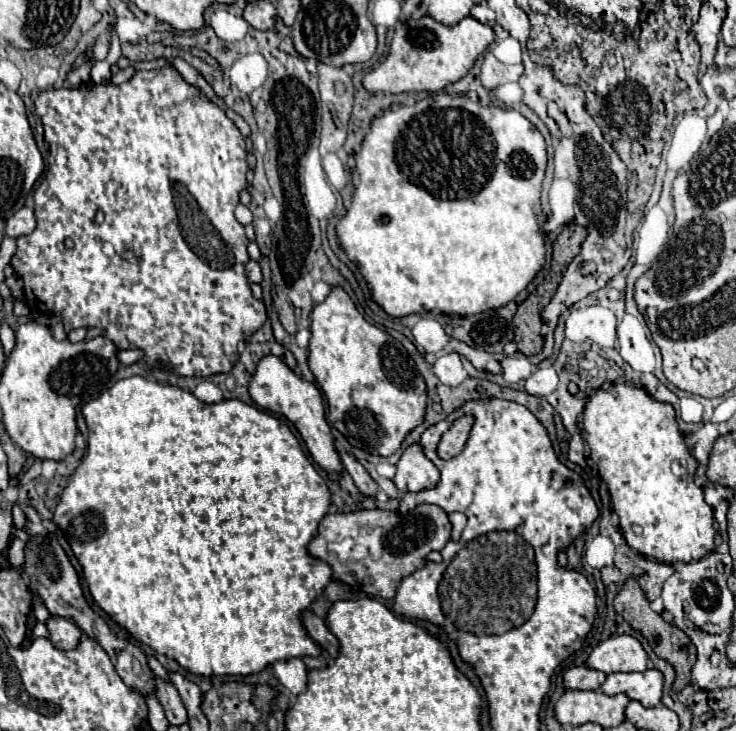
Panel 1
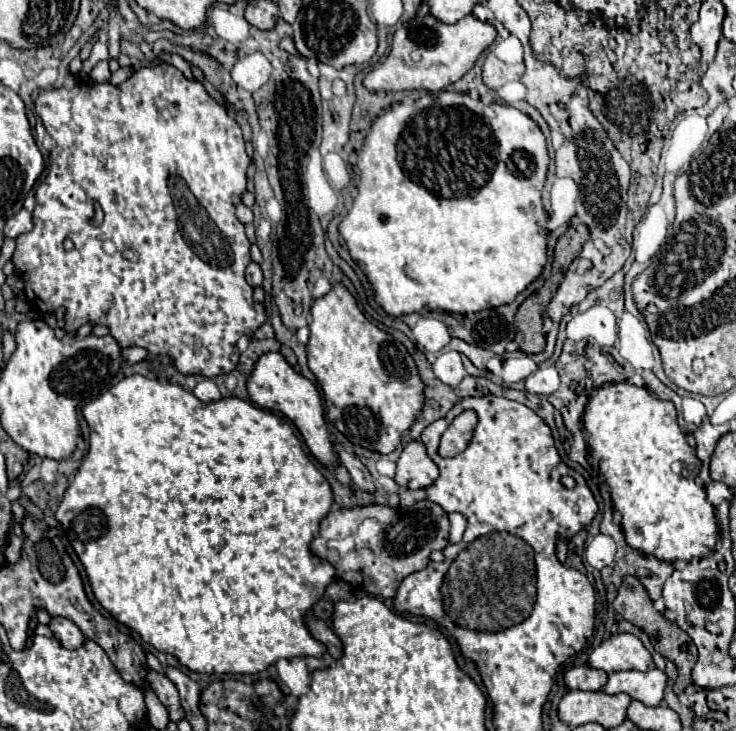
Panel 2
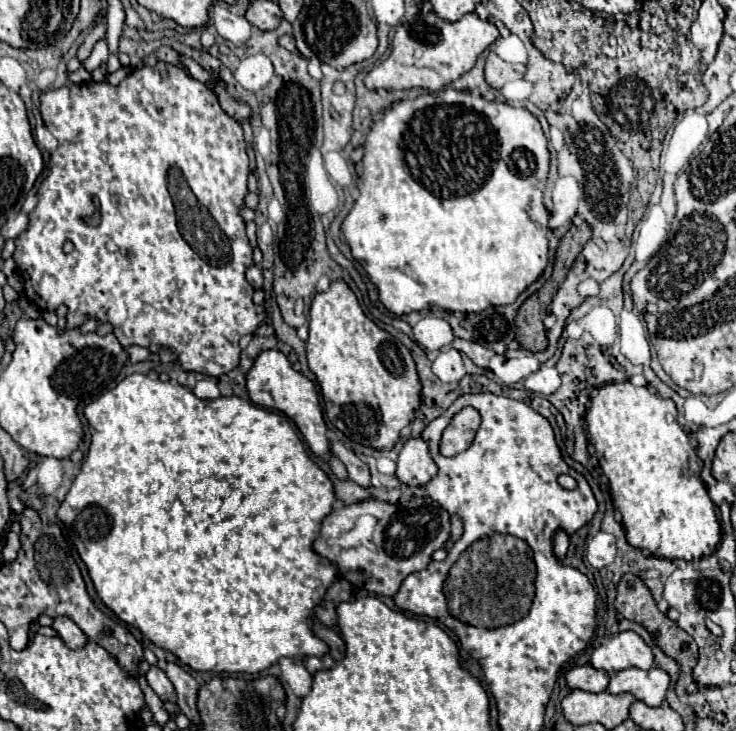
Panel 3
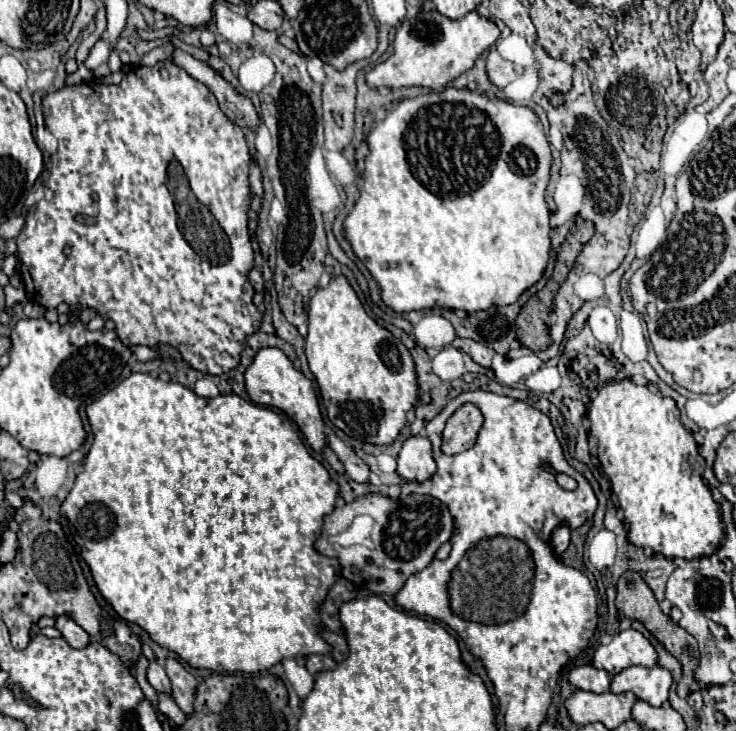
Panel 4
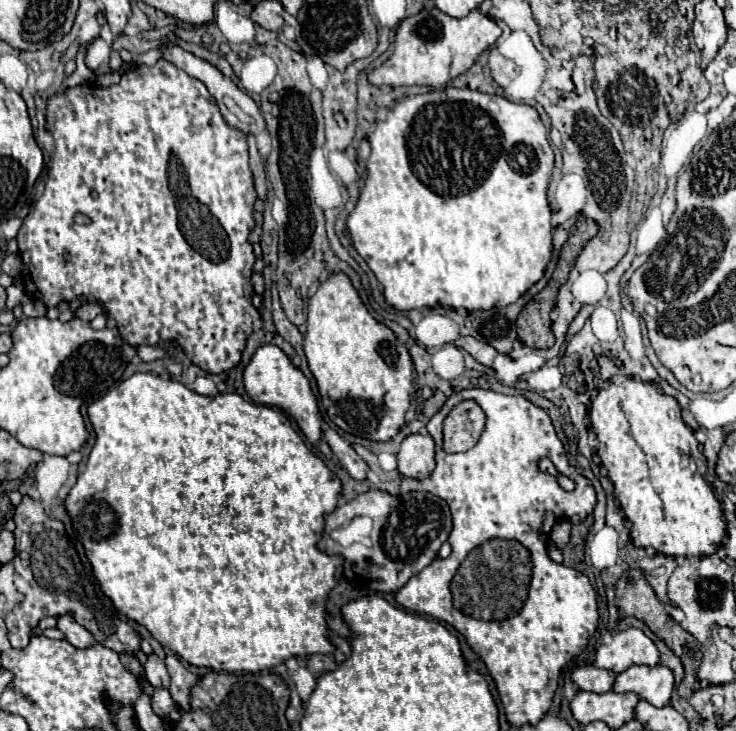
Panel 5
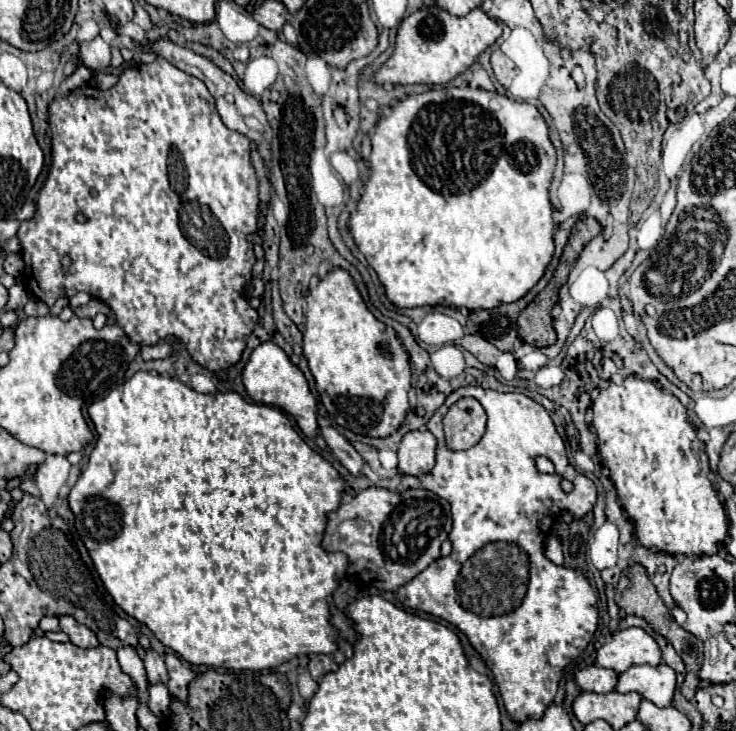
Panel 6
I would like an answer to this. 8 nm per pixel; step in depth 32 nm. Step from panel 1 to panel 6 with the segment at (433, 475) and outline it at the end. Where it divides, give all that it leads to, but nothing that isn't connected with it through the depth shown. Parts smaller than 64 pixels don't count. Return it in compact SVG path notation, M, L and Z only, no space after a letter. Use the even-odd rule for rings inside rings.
M408 432L398 448L398 472L408 476L426 476L434 468L434 436L426 432Z

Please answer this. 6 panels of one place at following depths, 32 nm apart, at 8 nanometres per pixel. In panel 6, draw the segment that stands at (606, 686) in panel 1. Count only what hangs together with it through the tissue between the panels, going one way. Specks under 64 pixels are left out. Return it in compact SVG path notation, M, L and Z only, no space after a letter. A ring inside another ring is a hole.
M666 664L658 666L632 666L618 676L618 692L638 692L658 708L666 708L672 702L676 688L676 674Z

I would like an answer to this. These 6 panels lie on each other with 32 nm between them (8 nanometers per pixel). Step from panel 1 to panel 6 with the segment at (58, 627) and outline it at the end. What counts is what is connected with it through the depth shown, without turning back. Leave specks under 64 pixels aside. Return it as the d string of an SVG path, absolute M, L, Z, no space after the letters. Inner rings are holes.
M60 616L60 630L68 634L70 642L78 648L94 648L98 646L98 640L92 630L78 624L72 616Z

